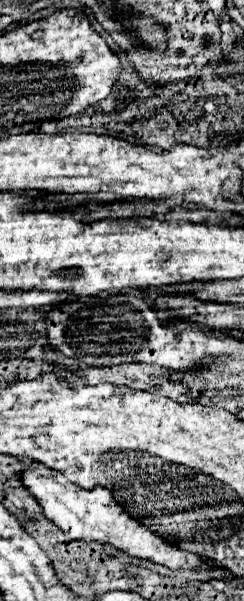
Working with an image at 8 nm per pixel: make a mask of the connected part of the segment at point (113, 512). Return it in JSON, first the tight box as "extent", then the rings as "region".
{"extent":[20,464,212,570],"region":[[[32,464],[26,466],[20,474],[20,480],[24,488],[36,498],[36,502],[42,506],[44,516],[56,524],[70,540],[82,540],[82,542],[100,542],[100,544],[112,544],[116,550],[132,556],[132,558],[144,558],[154,564],[162,564],[170,570],[198,570],[204,566],[212,566],[210,560],[204,560],[202,556],[194,552],[180,550],[178,546],[170,544],[156,532],[152,532],[148,526],[132,518],[112,496],[112,492],[104,486],[94,486],[90,490],[72,484],[64,474],[44,468],[44,464]]]}

